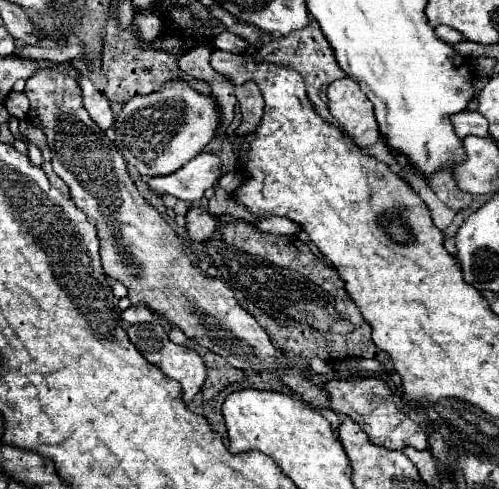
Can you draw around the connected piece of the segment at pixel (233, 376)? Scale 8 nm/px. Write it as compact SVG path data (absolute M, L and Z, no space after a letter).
M205 351L203 361L209 369L207 381L203 385L203 397L205 401L211 401L219 391L223 391L231 383L239 383L247 379L247 373L241 369L235 369L231 363L223 363L221 355L215 355L213 351Z

